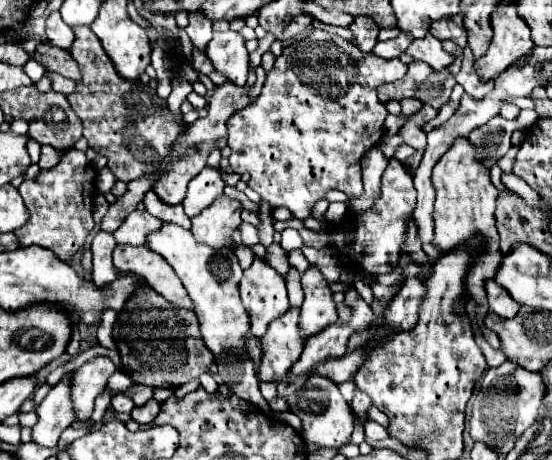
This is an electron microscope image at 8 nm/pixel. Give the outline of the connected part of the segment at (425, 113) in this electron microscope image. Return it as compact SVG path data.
M423 106L419 112L415 112L407 124L403 126L403 141L414 149L425 150L427 145L427 135L423 131L423 124L431 118L437 116L437 110L433 106Z

